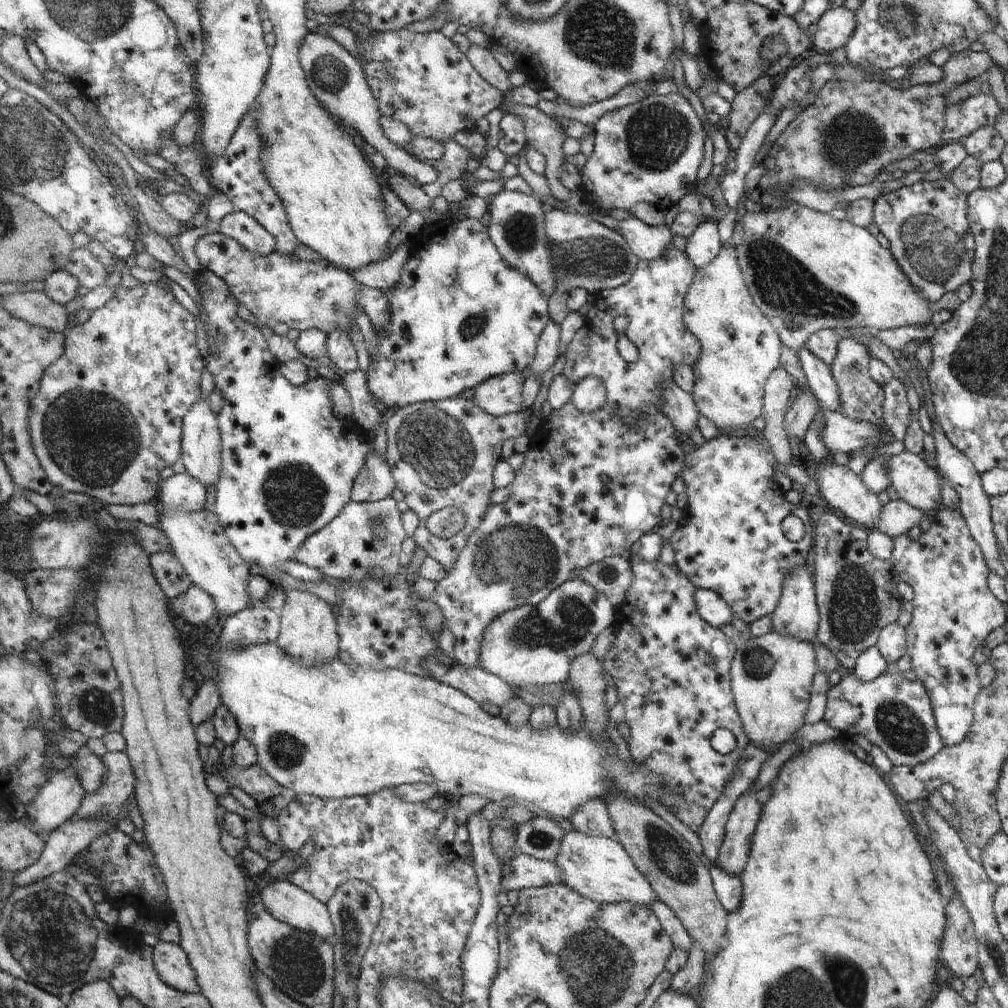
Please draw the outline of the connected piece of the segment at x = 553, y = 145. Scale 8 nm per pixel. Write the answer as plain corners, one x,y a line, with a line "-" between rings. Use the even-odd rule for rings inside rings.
505,105
503,113
517,115
524,120
528,146
536,148
547,157
548,167
545,172
552,196
559,202
567,202
572,192
561,184
561,170
566,157
563,150
567,136
564,128
553,116
545,114
537,107
525,105

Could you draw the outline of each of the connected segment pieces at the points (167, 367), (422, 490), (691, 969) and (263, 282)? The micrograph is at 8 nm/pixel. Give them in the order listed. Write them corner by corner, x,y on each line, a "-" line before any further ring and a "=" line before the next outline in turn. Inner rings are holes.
161,282
143,283
132,289
119,286
114,299
90,313
86,323
71,325
64,335
66,336
65,354
55,364
48,366
47,373
42,378
40,393
32,402
33,412
30,414
33,448
48,478
55,487
63,491
82,492
93,498
99,498
104,504
138,505
149,501
155,502
163,482
161,470
171,468
175,462
182,460
185,415
201,399
201,376
207,362
197,346
195,317
175,298
174,292
171,289
169,291
165,289
=
453,397
439,402
422,402
396,410
386,422
387,454
386,461
391,467
397,489
402,491
409,509
418,514
420,523
414,536
415,544
422,546
429,557
438,560
448,572
457,564
459,555
468,545
469,537
481,526
487,516
491,503
493,474
502,460
503,444
509,438
531,435
534,421
527,412
509,413
500,417
493,416
475,402
461,397
-
447,506
455,506
461,510
465,518
465,526
450,539
437,537
429,532
427,518
443,510
=
695,942
688,955
688,963
673,977
670,988
682,995
696,997
698,988
701,986
707,958
=
221,232
211,233
196,241
194,252
203,269
213,271
217,276
228,282
233,296
245,305
263,326
272,327
275,323
287,323
290,328
299,332
307,329
319,329
327,334
335,329
345,329
350,334
349,318
358,304
359,284
349,270
335,268
333,263
322,259
320,261
302,261
297,258
287,258
277,252
269,256
253,254
247,250
237,239

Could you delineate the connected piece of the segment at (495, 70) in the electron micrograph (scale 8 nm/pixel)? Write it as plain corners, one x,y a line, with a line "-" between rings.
473,45
467,55
471,59
473,66
480,71
487,82
496,86
501,92
509,94
515,88
511,86
508,71
496,59
491,51
491,47
491,45
486,48

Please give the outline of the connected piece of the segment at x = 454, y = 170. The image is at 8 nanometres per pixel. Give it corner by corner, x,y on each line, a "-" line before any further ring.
456,141
445,143
446,151
443,158
432,159
432,167
439,173
439,178
431,184
421,186
421,188
435,200
441,197
441,188
449,184
451,180
464,178
467,168
467,160
475,156
475,150
463,148

